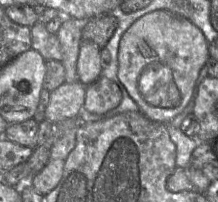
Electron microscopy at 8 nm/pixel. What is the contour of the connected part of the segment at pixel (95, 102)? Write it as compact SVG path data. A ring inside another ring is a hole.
M99 77L86 87L83 110L103 114L116 108L121 101L120 86L106 77Z

